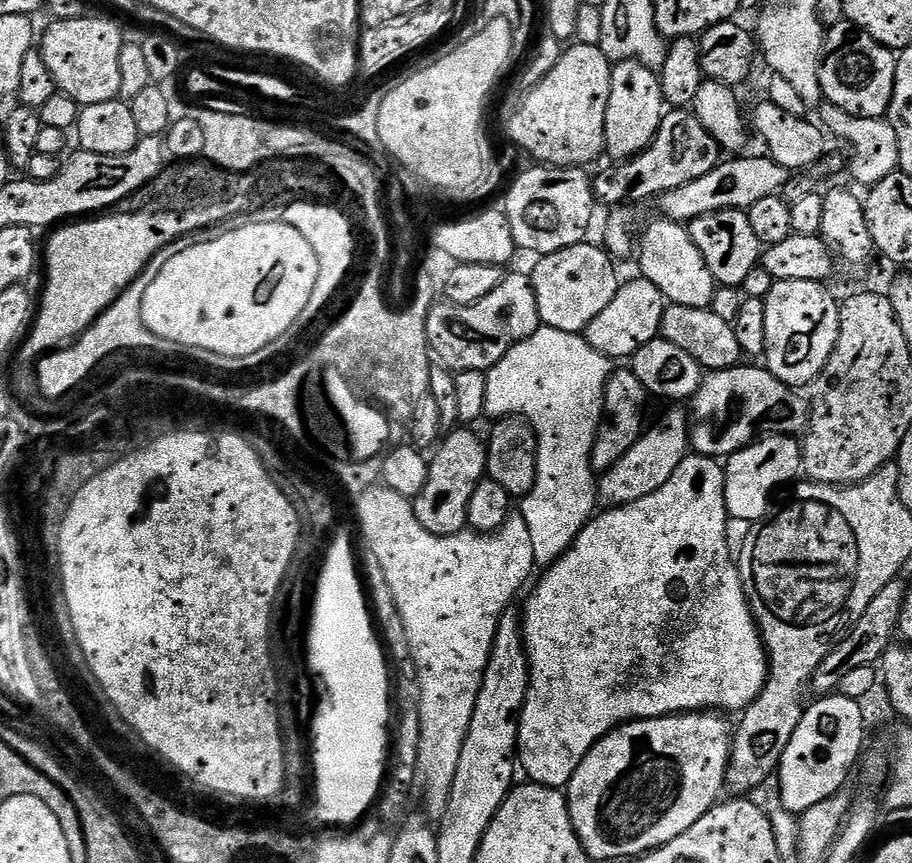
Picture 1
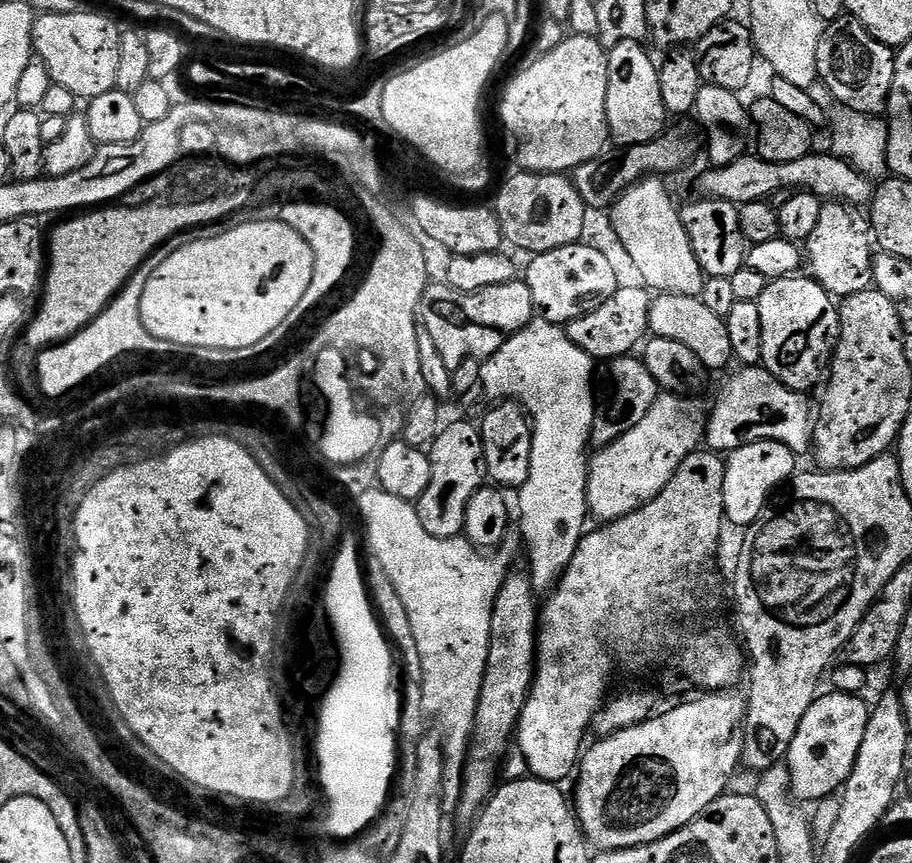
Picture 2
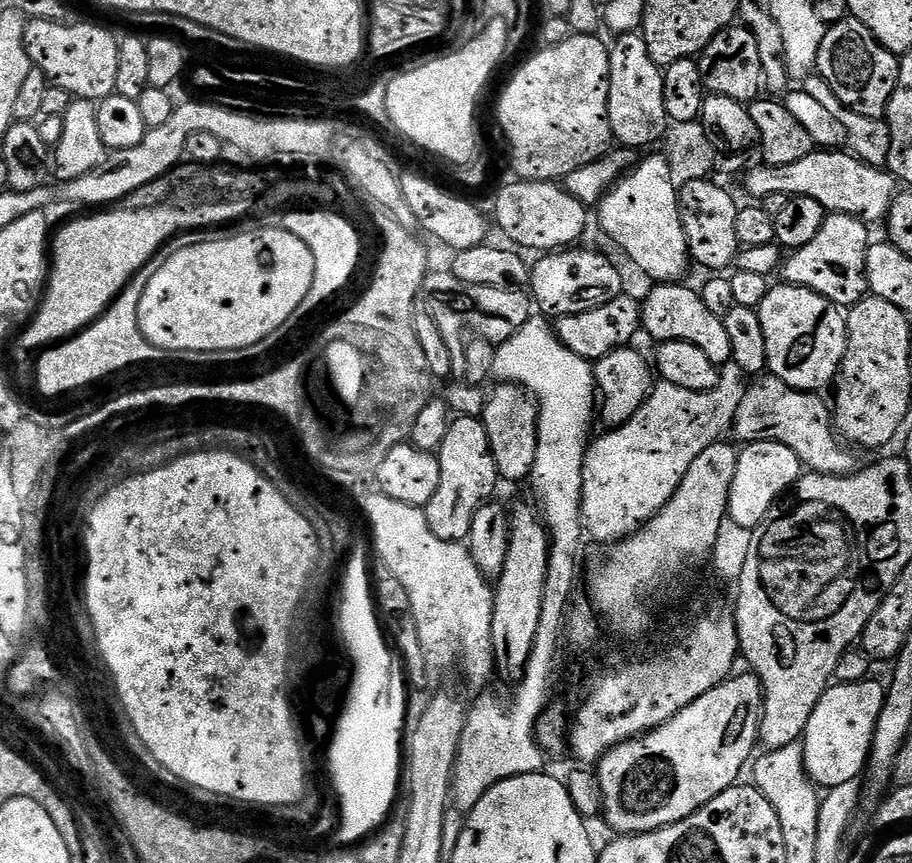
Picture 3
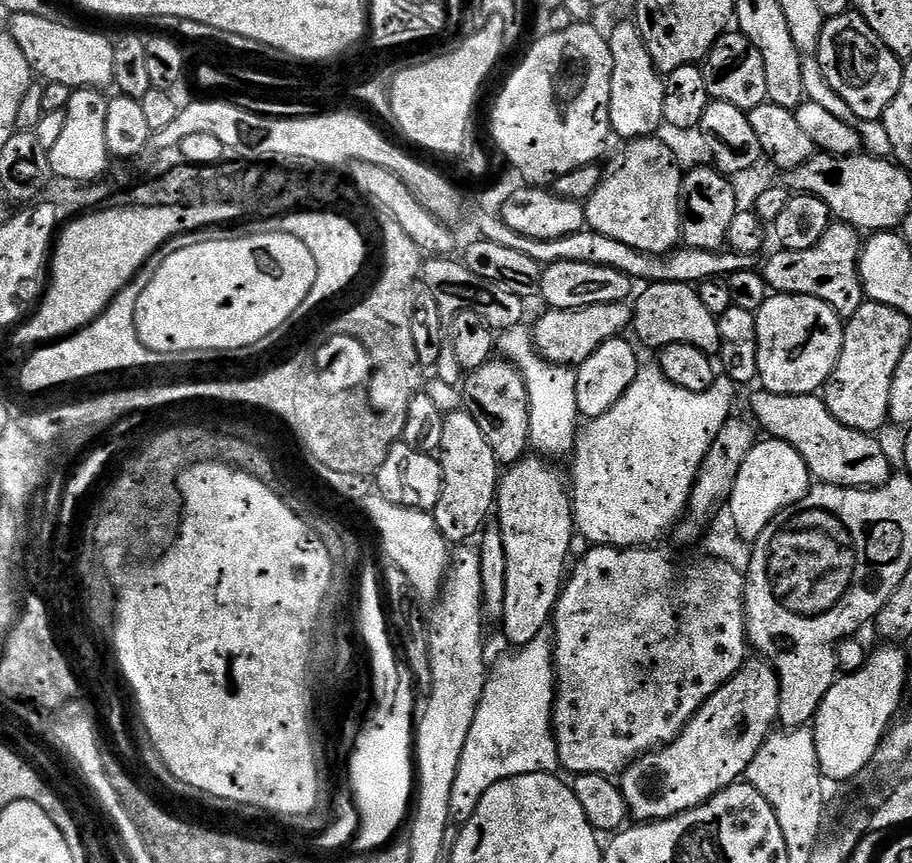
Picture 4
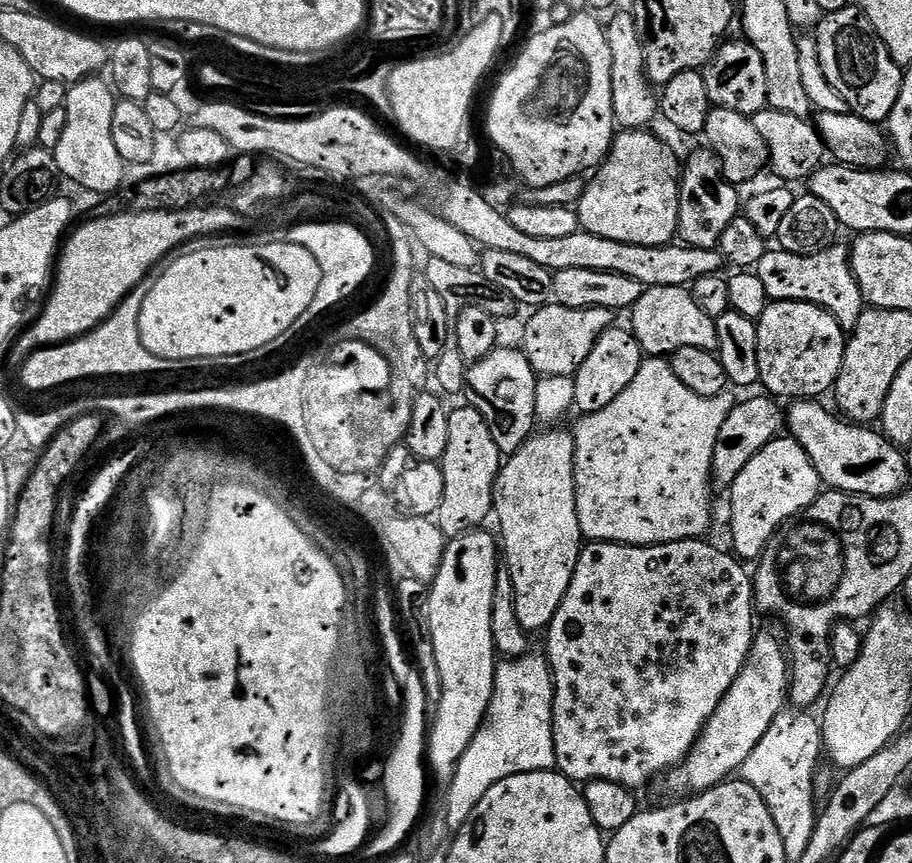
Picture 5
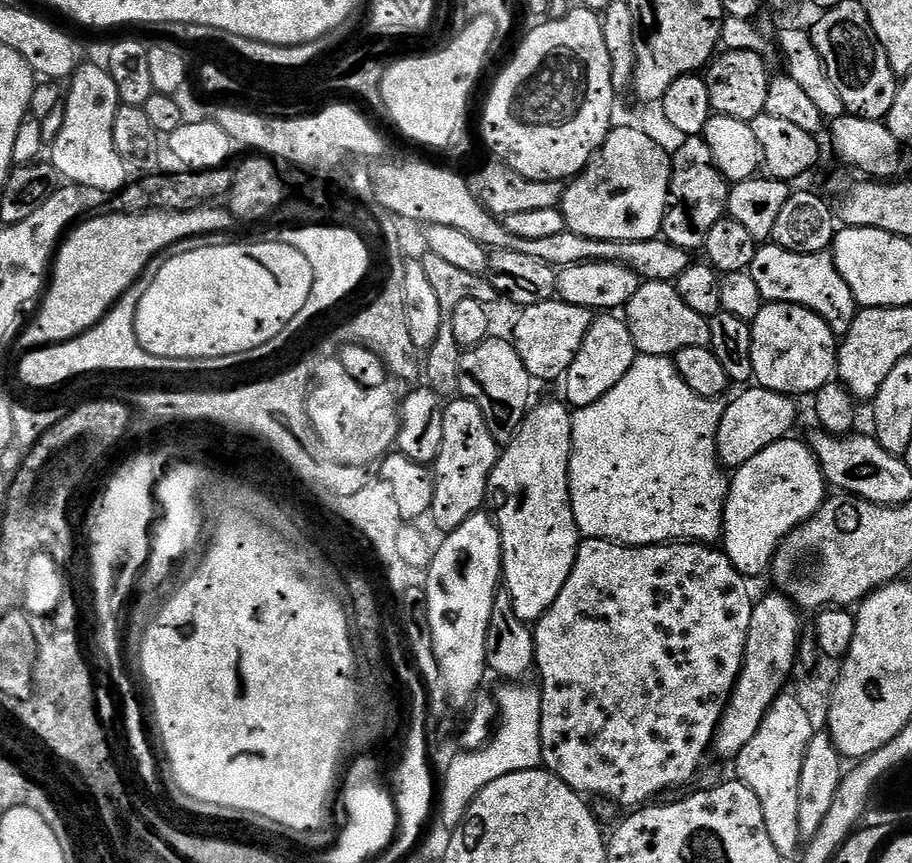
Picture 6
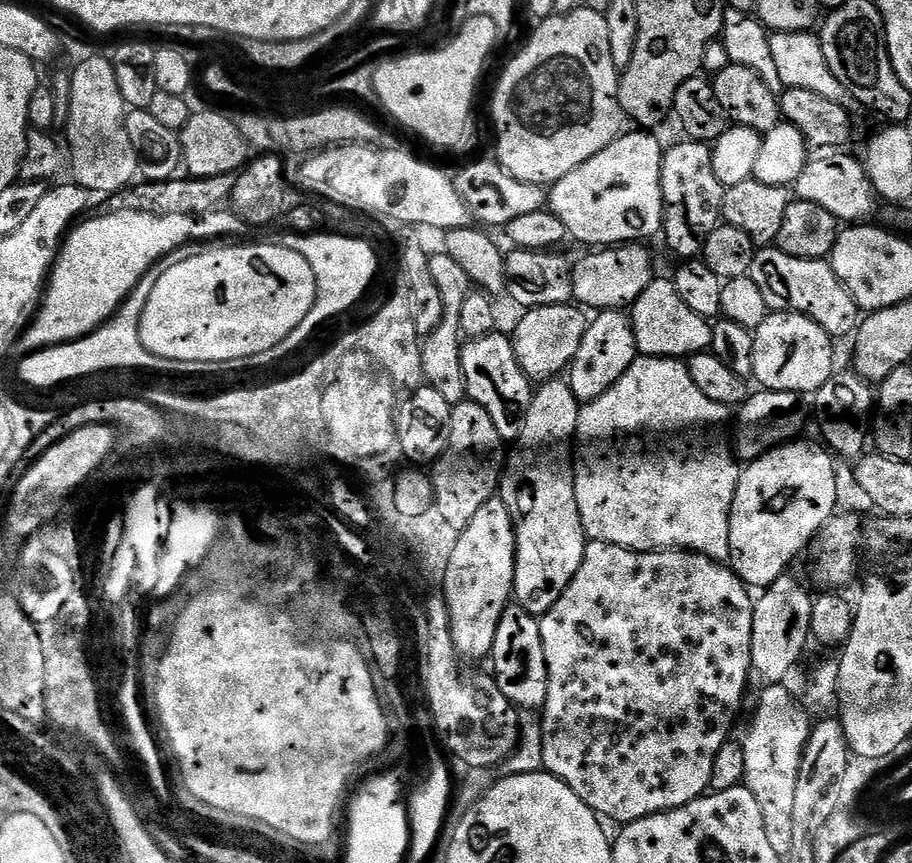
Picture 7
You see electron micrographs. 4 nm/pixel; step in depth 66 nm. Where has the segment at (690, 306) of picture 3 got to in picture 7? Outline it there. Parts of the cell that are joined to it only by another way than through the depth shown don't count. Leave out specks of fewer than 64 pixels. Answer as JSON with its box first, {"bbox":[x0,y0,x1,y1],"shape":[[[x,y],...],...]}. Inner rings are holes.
{"bbox":[630,278,712,358],"shape":[[[653,278],[650,286],[642,290],[642,294],[630,306],[630,319],[636,350],[640,356],[671,356],[687,358],[699,352],[707,352],[712,346],[712,324],[702,318],[702,314],[694,314],[686,302],[674,290],[671,279]]]}

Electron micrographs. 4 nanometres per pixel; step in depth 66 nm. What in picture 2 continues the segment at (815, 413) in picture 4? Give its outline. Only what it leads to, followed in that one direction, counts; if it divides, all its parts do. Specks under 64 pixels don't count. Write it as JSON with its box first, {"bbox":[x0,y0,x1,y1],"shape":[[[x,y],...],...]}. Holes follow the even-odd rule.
{"bbox":[706,366,814,454],"shape":[[[744,366],[739,370],[740,377],[721,394],[716,409],[711,409],[706,433],[707,447],[717,454],[731,454],[747,444],[773,440],[782,442],[791,452],[797,454],[803,454],[807,448],[809,451],[814,444],[814,408],[813,405],[812,408],[808,405],[809,397],[803,392],[786,387],[763,366]]]}

